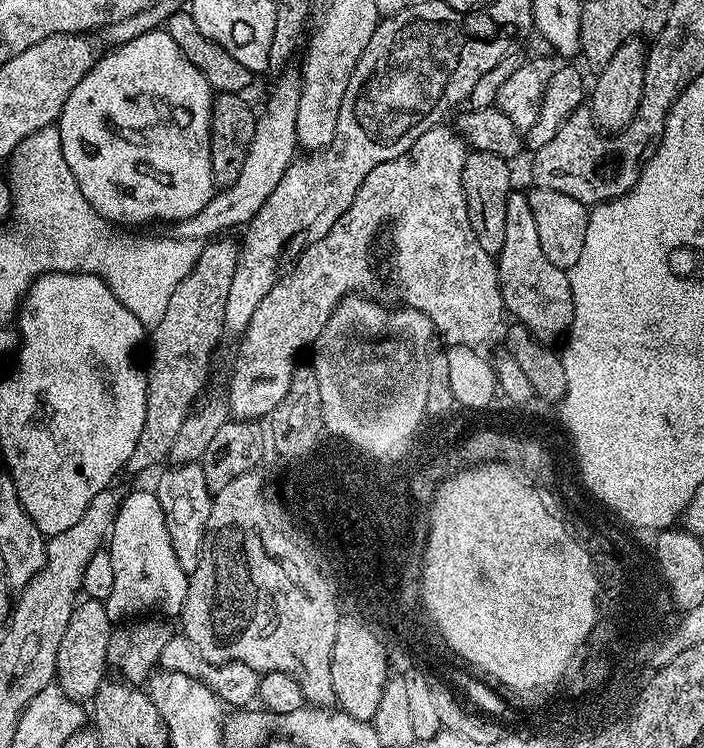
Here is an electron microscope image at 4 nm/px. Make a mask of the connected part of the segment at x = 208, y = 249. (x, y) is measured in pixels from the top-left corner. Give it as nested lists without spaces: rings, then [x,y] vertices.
[[[216,238],[201,247],[198,262],[194,262],[194,270],[190,270],[190,274],[182,278],[178,290],[170,294],[170,306],[166,306],[162,322],[151,329],[152,353],[146,363],[146,426],[142,430],[142,438],[138,438],[134,454],[128,459],[129,473],[144,472],[167,459],[182,422],[205,391],[203,388],[208,380],[208,367],[212,364],[212,351],[220,335],[226,332],[226,298],[230,295],[230,278],[234,278],[240,257],[237,241],[224,239],[228,238]]]

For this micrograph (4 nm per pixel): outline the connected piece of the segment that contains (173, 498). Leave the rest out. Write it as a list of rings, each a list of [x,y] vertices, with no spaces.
[[[203,463],[178,464],[164,469],[165,472],[156,480],[154,491],[158,506],[162,506],[162,514],[166,518],[166,530],[170,534],[174,554],[178,557],[178,566],[182,566],[182,570],[190,574],[198,566],[214,493],[206,486]]]

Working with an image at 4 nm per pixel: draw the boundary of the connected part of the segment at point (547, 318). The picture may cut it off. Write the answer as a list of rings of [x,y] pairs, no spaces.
[[[520,190],[512,191],[506,204],[506,242],[502,244],[499,256],[495,257],[496,273],[500,279],[498,293],[504,299],[507,315],[525,324],[539,340],[559,341],[572,327],[574,298],[570,290],[568,273],[554,266],[542,250],[538,238],[538,226],[530,210],[527,195]]]

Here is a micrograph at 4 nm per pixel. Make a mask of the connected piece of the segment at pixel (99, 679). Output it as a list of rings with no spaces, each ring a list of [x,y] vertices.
[[[81,599],[66,622],[66,634],[62,634],[62,646],[58,646],[55,683],[72,700],[91,701],[106,679],[104,668],[109,667],[107,647],[114,629],[114,622],[106,614],[102,600]]]

